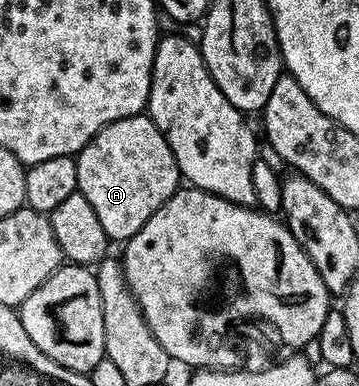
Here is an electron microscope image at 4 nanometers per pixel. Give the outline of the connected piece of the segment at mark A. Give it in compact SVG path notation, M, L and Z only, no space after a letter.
M149 114L124 117L108 124L86 142L76 156L78 191L88 197L88 205L104 225L107 240L130 239L174 196L180 187L178 162L160 129Z

